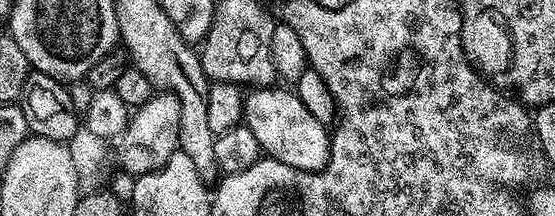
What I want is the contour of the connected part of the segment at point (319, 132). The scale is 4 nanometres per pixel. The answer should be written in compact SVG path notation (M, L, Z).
M283 85L256 86L246 92L243 100L243 123L253 129L253 137L257 137L259 150L264 156L281 161L285 165L293 165L293 169L298 171L319 171L331 156L331 136L328 128L321 121L317 121L317 117L313 117L313 113L309 113L305 105L301 105L294 90L287 88L286 91L279 86Z

